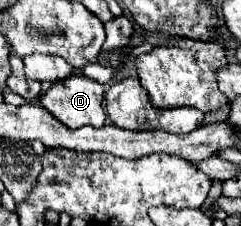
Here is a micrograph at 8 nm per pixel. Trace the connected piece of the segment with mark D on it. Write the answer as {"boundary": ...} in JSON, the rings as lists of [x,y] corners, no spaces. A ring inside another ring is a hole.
{"boundary":[[[75,74],[61,82],[55,82],[41,96],[41,106],[71,130],[77,130],[85,124],[103,126],[107,118],[103,108],[103,94],[103,84]]]}

